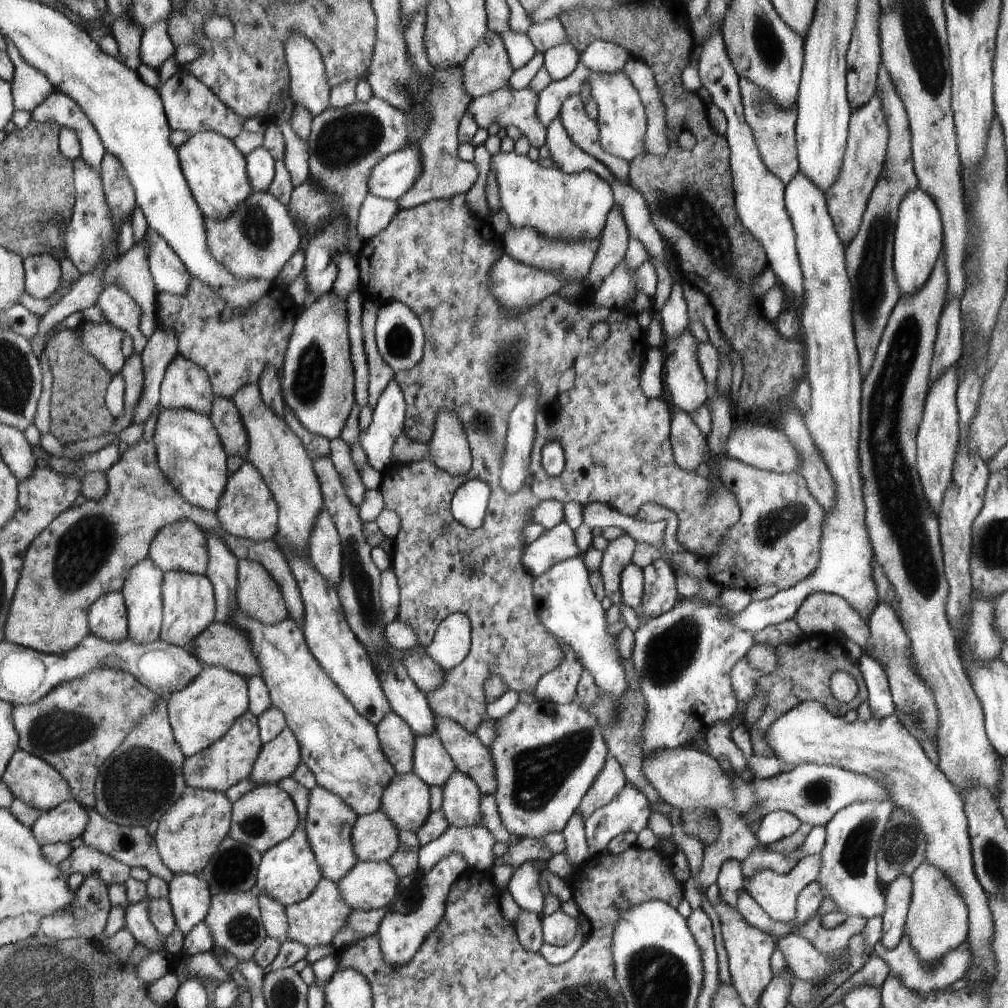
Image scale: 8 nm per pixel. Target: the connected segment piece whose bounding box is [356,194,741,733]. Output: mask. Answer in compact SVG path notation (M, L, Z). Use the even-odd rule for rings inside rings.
M458 194L452 198L432 200L410 210L399 210L382 232L361 244L356 255L359 291L364 298L377 304L383 300L401 302L417 314L423 326L425 347L422 362L393 376L405 398L404 436L415 443L430 442L436 414L448 410L460 418L471 452L470 472L457 477L450 476L429 461L391 463L383 470L378 489L385 508L396 512L401 520L400 532L389 546L394 576L400 586L398 622L408 624L416 634L418 644L425 648L432 644L436 629L444 618L458 613L468 616L470 620L472 634L468 656L456 668L444 672L444 684L440 690L427 694L427 701L436 715L454 720L473 733L482 720L487 720L484 682L492 674L500 676L508 690L532 692L538 680L558 668L564 660L560 642L550 636L538 618L533 589L535 576L522 566L522 554L527 546L524 528L532 524L532 510L542 500L558 500L563 505L576 502L582 506L600 502L628 518L636 516L644 504L664 506L678 516L676 540L689 552L705 559L714 556L720 540L724 540L726 532L740 520L741 515L740 506L725 482L712 482L702 471L684 472L678 464L674 464L670 446L673 407L666 397L651 399L640 388L647 341L634 314L625 309L598 306L594 291L587 289L579 297L552 294L540 304L532 304L532 308L508 312L496 302L488 284L494 262L498 262L504 254L501 237L491 222L471 213L465 195ZM458 300L464 308L468 308L468 312L464 314L460 328L454 326L456 332L450 334L452 346L446 350L436 344L432 336L432 308L436 312L440 304L448 302L456 308ZM596 322L604 322L609 328L608 337L601 344L590 338L590 328ZM566 370L575 370L575 382L573 388L562 393L558 390L558 380ZM530 380L536 380L538 384L540 403L534 420L535 437L528 478L518 492L508 494L498 480L506 450L507 421L514 406L520 402L520 392ZM552 440L560 442L566 458L560 476L546 474L540 464L542 448ZM472 479L481 480L490 488L484 522L476 529L466 528L454 520L451 511L454 493L459 486ZM712 494L714 502L708 502Z

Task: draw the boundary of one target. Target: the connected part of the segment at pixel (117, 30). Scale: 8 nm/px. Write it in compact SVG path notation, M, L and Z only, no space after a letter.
M128 16L120 18L116 23L112 23L110 36L118 44L118 56L116 60L122 62L136 72L140 68L139 46L142 36L142 28L132 24Z

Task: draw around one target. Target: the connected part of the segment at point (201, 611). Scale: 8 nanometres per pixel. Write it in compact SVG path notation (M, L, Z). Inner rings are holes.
M184 571L165 572L162 576L162 620L160 639L168 644L187 649L215 621L215 594L206 575Z

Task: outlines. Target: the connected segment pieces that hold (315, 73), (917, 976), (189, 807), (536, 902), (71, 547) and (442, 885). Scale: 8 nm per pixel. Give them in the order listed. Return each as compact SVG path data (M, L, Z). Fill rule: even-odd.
M290 34L290 38L284 42L284 50L289 78L291 79L288 96L290 96L292 104L306 108L312 114L312 118L320 116L329 107L331 92L331 88L328 86L328 78L326 78L326 70L324 70L324 62L322 62L322 55L306 36L300 36L300 34Z
M904 932L904 936L902 936L902 940L900 940L898 946L892 950L886 950L886 948L882 946L882 942L878 942L878 944L874 946L874 955L880 956L880 958L888 964L889 974L892 974L894 978L898 978L906 988L912 988L912 990L918 992L918 994L941 990L964 978L966 972L968 972L968 968L970 968L970 960L972 960L968 942L964 942L964 944L960 944L956 950L952 950L952 952L946 954L938 964L926 966L926 964L916 956L916 952L914 952L914 948L912 948L910 938L906 936L906 932Z
M185 787L178 800L158 820L154 840L166 868L175 875L202 872L232 825L231 802L223 792Z
M528 860L513 870L506 887L521 910L532 912L536 916L542 914L546 895L543 872L536 862Z
M140 439L136 444L130 445L122 454L117 463L114 463L104 472L108 475L109 488L100 500L86 501L83 505L70 507L56 516L50 526L45 528L32 540L24 564L18 576L18 584L14 590L14 598L10 602L10 610L6 624L4 624L4 641L49 655L58 655L70 652L89 635L89 610L94 601L103 594L121 591L124 581L135 564L140 564L148 557L150 542L158 534L158 530L166 524L174 524L178 520L190 520L204 532L216 534L220 540L226 542L230 552L239 560L252 560L261 564L274 582L278 584L282 598L286 602L288 618L304 626L304 605L298 590L298 584L290 572L290 566L276 546L273 539L264 542L252 542L245 538L236 538L222 532L218 516L214 511L202 510L188 504L166 480L158 466L154 441Z
M448 854L446 858L442 858L436 866L425 873L422 880L418 883L415 888L418 895L418 903L411 913L402 915L400 912L387 910L386 916L382 919L377 932L382 956L384 956L386 964L400 966L400 964L408 964L412 960L412 956L414 956L415 952L418 952L422 940L442 920L445 912L446 896L450 892L450 886L467 869L466 860L460 854Z

